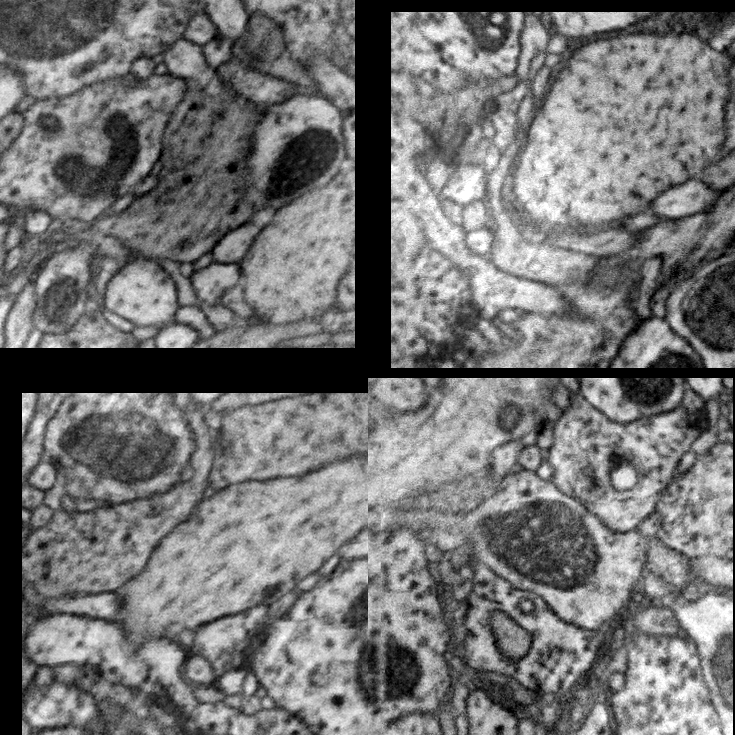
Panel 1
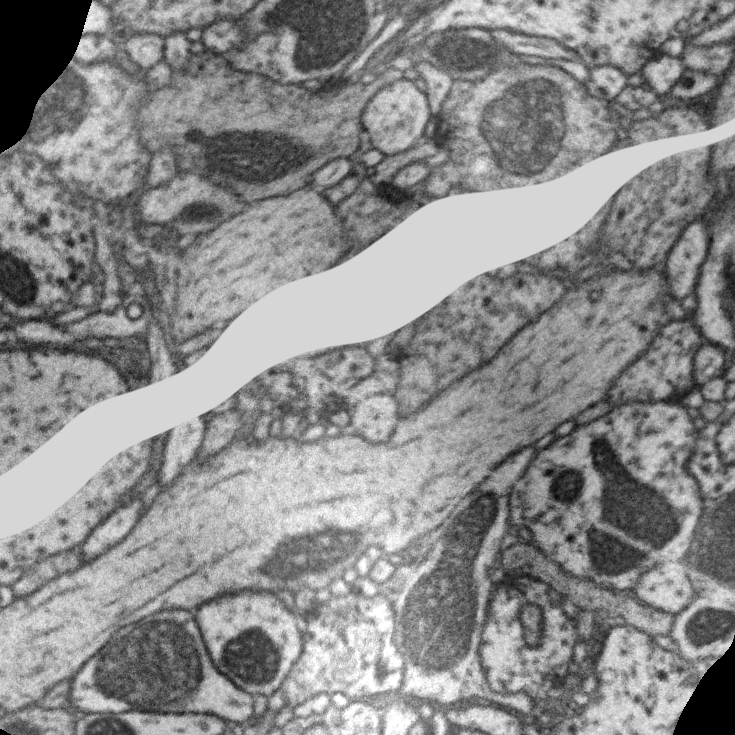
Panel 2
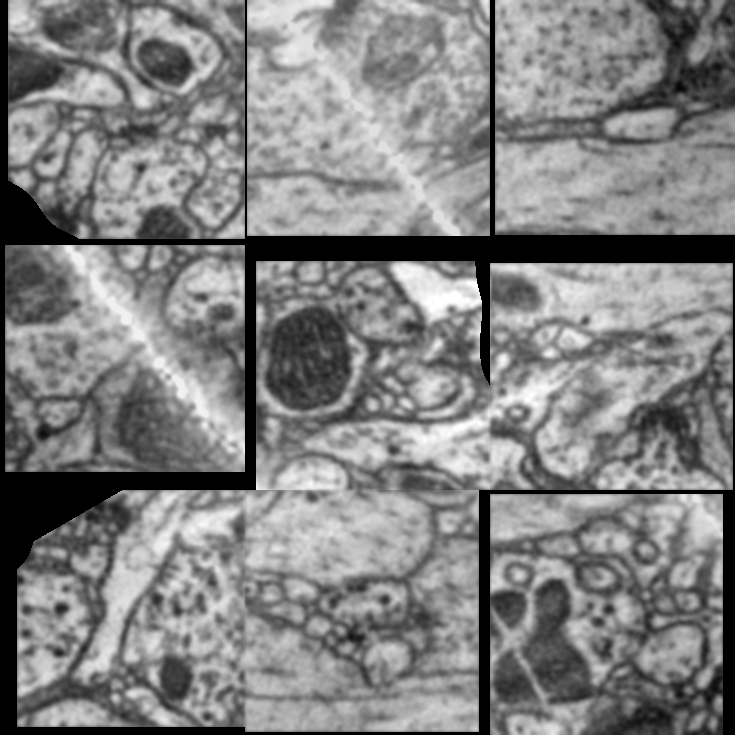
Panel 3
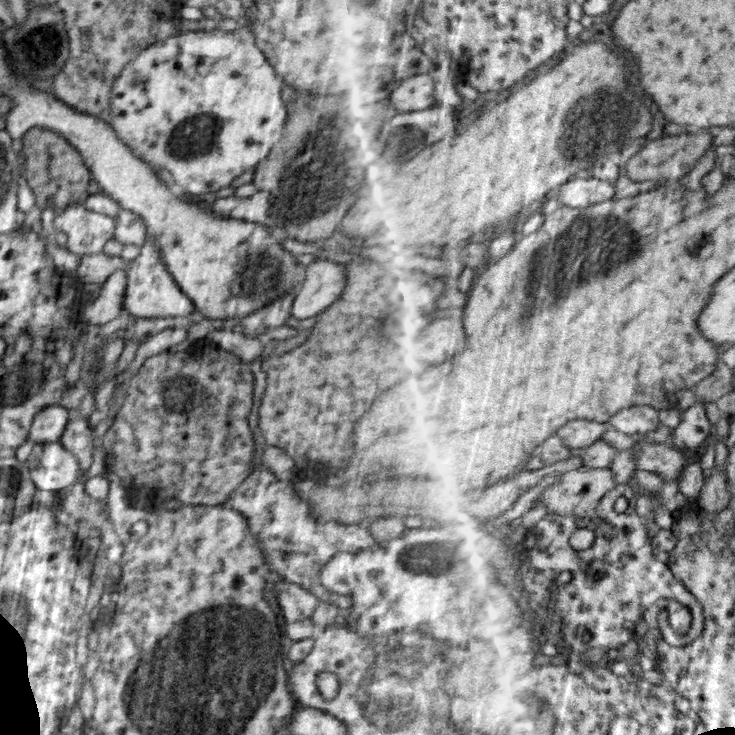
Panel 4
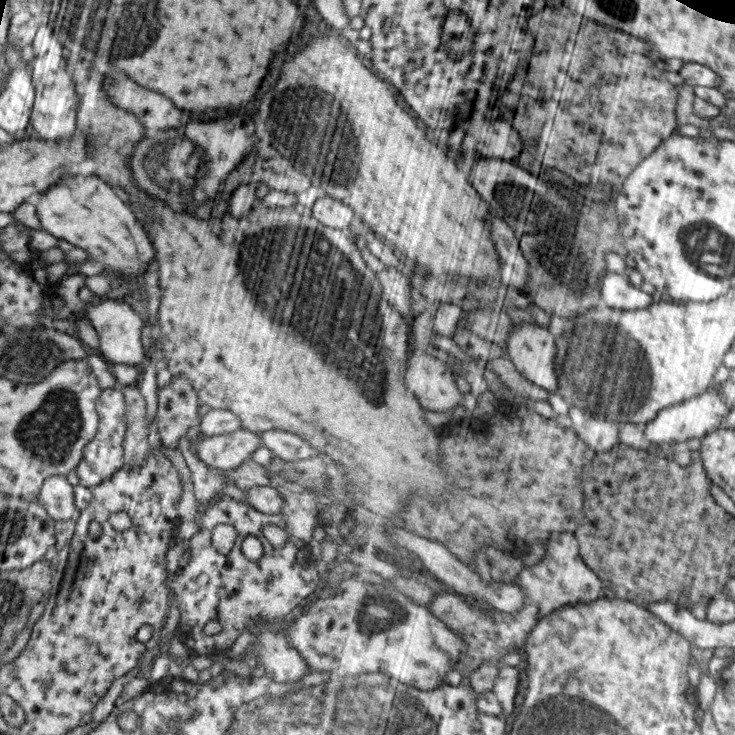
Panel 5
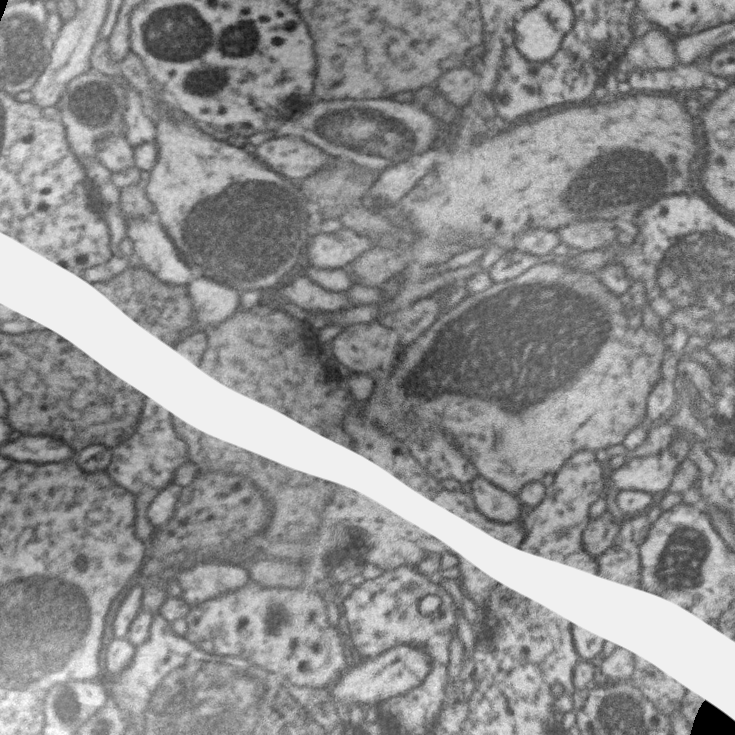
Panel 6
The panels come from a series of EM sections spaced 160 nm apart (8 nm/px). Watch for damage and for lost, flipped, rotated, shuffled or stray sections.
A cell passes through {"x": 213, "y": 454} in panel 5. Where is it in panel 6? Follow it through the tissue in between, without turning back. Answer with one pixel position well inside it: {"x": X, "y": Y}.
{"x": 503, "y": 507}

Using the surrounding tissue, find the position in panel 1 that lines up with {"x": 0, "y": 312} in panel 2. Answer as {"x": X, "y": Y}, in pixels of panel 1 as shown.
{"x": 528, "y": 49}

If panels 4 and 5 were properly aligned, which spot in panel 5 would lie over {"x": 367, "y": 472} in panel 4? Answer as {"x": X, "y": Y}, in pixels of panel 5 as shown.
{"x": 466, "y": 540}

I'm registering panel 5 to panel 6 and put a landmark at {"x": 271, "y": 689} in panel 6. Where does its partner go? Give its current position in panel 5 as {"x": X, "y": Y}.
{"x": 338, "y": 679}

